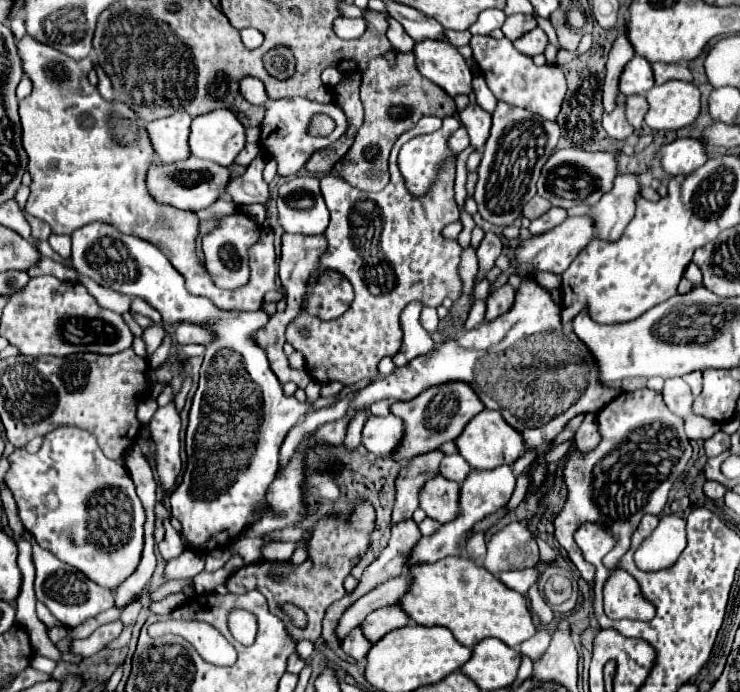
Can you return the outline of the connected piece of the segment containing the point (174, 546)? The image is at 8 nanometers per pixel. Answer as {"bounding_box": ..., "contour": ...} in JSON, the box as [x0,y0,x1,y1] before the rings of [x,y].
{"bounding_box":[158,518,185,557],"contour":[[[169,518],[163,519],[163,526],[166,530],[164,536],[165,539],[158,543],[159,551],[162,557],[178,557],[185,549],[179,538],[179,534],[172,527]]]}

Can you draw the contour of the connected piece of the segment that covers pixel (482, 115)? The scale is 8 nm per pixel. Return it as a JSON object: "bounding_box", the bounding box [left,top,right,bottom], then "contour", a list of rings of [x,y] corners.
{"bounding_box":[459,104,491,150],"contour":[[[469,104],[463,112],[459,112],[461,124],[467,128],[471,148],[479,150],[485,146],[489,138],[489,128],[491,128],[491,114],[481,110],[477,104]]]}

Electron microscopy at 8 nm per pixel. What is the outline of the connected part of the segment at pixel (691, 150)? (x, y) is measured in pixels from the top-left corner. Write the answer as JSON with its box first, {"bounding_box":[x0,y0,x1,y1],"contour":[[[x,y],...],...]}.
{"bounding_box":[659,138,707,176],"contour":[[[679,138],[659,148],[659,160],[669,176],[689,174],[707,162],[707,148],[697,138]]]}

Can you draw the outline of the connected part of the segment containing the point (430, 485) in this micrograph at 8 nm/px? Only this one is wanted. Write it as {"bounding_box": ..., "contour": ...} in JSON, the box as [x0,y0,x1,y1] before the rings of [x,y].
{"bounding_box":[419,476,459,522],"contour":[[[435,476],[425,482],[425,486],[419,492],[419,508],[437,522],[449,522],[453,516],[457,516],[459,504],[459,484],[445,480],[443,476]]]}

